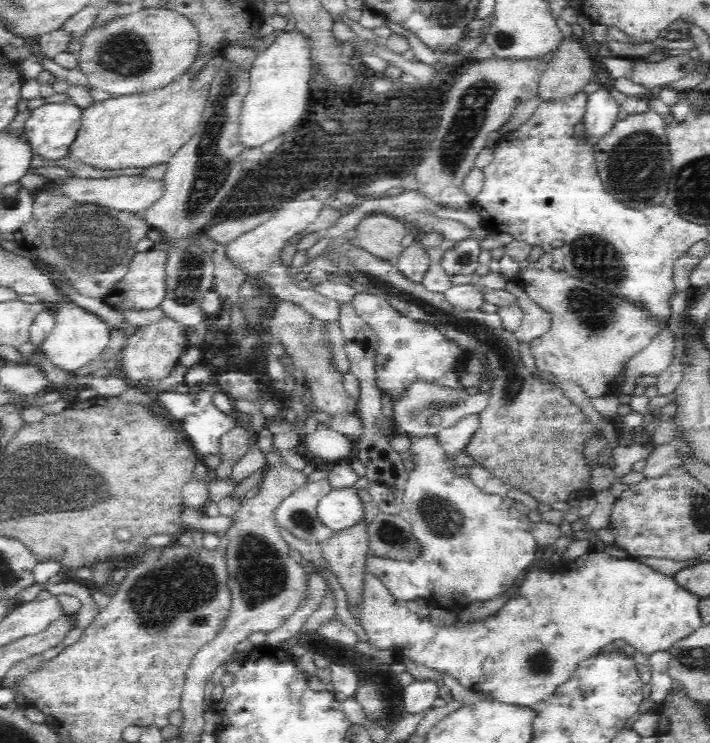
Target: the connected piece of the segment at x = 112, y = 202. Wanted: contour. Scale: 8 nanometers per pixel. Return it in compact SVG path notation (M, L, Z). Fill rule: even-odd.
M148 175L114 176L110 178L78 178L73 177L72 182L68 182L64 188L58 188L58 193L70 195L70 197L100 207L118 210L122 213L129 213L141 216L149 210L157 200L162 198L166 190L165 177L150 177Z

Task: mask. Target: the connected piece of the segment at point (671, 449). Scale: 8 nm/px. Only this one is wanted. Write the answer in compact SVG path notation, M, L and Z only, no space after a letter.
M680 428L679 436L672 442L663 445L656 445L652 452L645 458L646 466L642 470L644 478L658 478L667 474L671 469L680 466L680 453L690 453L687 446L680 441Z

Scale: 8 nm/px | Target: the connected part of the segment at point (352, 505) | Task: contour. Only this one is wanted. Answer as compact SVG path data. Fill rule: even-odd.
M355 488L332 489L318 501L317 517L324 528L336 532L356 524L364 516L362 505Z

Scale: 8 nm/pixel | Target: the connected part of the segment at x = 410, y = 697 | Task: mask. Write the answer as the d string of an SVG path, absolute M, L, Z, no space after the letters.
M414 681L410 686L403 688L402 708L403 714L416 716L424 714L434 706L434 700L443 692L442 686L434 681Z

